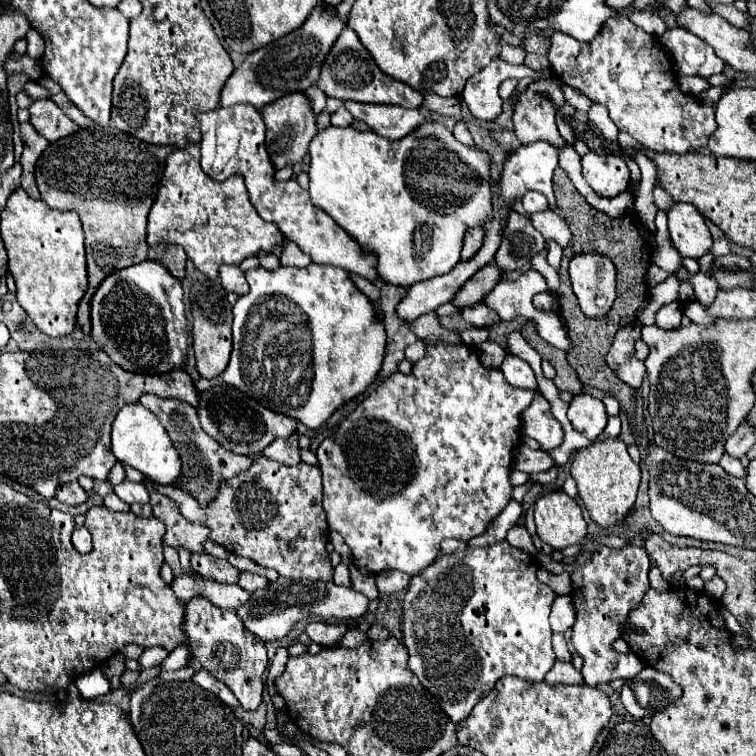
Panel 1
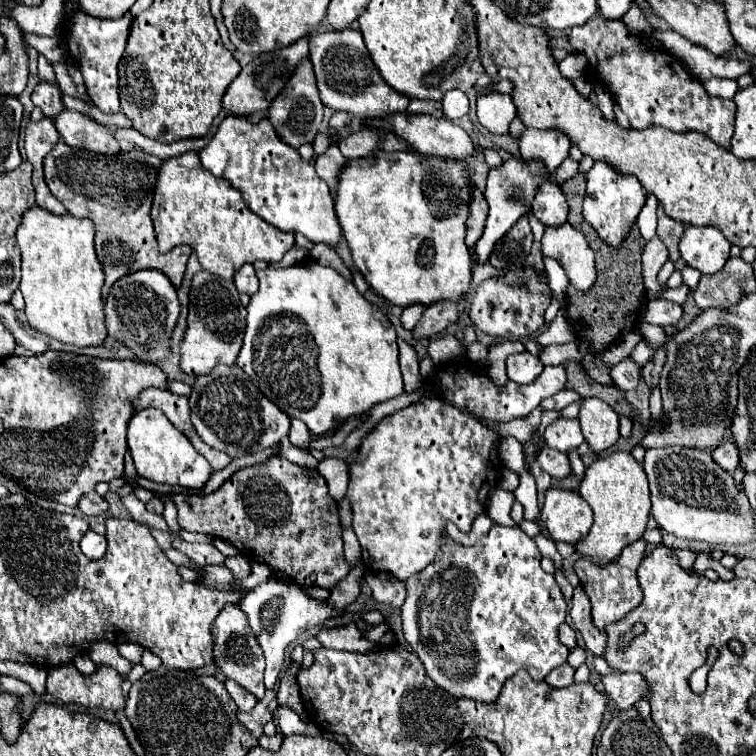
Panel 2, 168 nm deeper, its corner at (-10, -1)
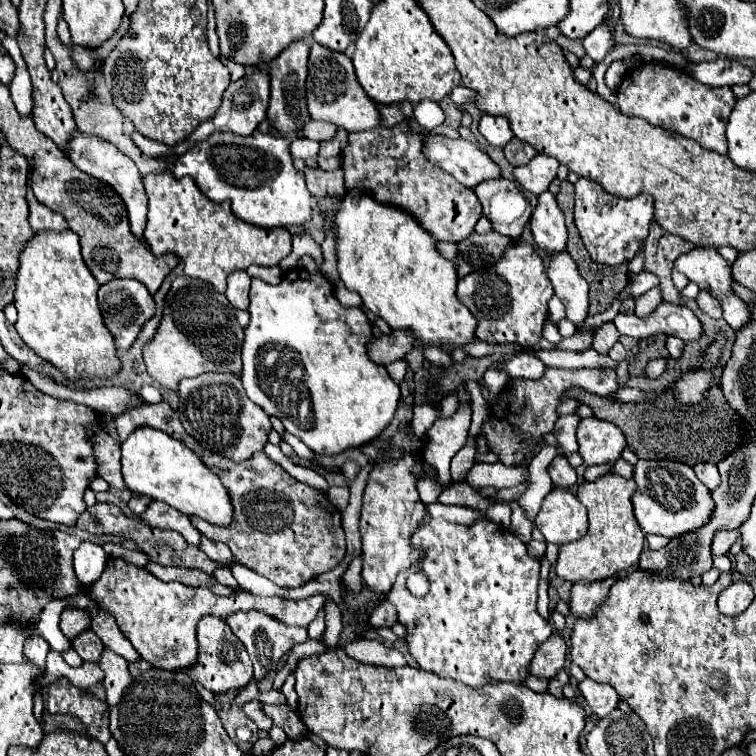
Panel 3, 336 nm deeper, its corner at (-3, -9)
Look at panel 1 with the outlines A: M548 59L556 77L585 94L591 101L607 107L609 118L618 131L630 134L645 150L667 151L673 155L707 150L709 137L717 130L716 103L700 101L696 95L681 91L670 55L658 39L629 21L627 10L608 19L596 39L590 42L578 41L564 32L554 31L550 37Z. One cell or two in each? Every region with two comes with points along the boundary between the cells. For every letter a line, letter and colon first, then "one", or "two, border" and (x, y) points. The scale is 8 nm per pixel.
A: one

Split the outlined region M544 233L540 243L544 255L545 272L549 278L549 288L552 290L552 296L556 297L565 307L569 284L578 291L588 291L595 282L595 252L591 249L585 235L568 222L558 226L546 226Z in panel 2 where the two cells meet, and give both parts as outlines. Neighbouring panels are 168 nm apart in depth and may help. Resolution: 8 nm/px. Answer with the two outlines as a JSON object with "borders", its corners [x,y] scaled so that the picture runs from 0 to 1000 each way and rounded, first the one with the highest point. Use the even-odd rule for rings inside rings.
{"borders":[[[[751,294],[722,299],[720,308],[717,336],[742,347],[757,380],[778,385],[788,369],[788,349],[787,333],[774,311]]],[[[724,339],[718,340],[721,348],[721,360],[726,368],[726,381],[730,384],[730,392],[735,393],[743,405],[749,405],[749,388],[753,378],[751,364],[741,345]]]]}

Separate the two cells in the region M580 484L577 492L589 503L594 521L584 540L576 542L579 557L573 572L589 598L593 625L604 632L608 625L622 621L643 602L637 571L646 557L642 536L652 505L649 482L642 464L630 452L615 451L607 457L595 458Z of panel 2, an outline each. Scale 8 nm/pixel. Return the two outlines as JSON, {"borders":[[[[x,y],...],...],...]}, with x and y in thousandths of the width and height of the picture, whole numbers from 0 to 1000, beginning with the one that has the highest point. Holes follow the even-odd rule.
{"borders":[[[[813,597],[813,599],[810,598],[803,602],[803,604],[787,606],[787,610],[775,619],[767,640],[763,651],[779,665],[786,689],[779,706],[772,710],[772,714],[762,717],[762,730],[766,735],[784,739],[791,746],[812,742],[813,737],[819,735],[829,721],[849,713],[851,705],[856,698],[856,688],[858,687],[862,668],[856,627],[849,614],[840,610],[833,598]]],[[[845,713],[829,721],[823,731],[806,745],[791,746],[772,735],[766,735],[761,742],[758,757],[766,763],[767,776],[779,791],[783,823],[794,836],[799,836],[804,827],[823,821],[836,806],[851,796],[851,779],[845,774],[843,755],[854,737],[853,724],[853,716]]]]}

